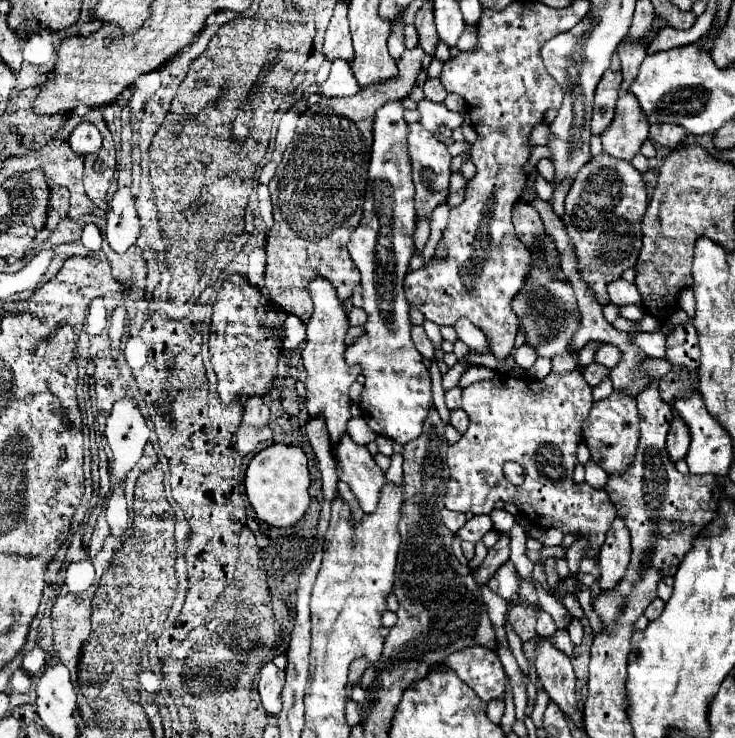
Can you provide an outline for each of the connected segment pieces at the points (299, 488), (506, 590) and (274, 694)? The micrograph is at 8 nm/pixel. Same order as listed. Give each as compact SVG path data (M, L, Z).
M273 444L259 454L255 454L247 466L245 472L245 492L255 508L257 516L267 522L269 526L287 528L293 526L305 510L309 508L309 468L307 468L307 456L301 446L289 446L289 444Z
M507 560L507 564L503 564L503 566L495 572L495 576L489 580L487 586L489 586L495 594L499 594L501 598L509 600L511 596L519 594L519 588L521 588L521 576L519 576L519 572L515 570L513 562Z
M267 662L259 672L257 690L261 694L261 702L263 702L263 708L267 710L267 714L275 716L281 710L283 680L285 680L285 672L279 670L273 662Z

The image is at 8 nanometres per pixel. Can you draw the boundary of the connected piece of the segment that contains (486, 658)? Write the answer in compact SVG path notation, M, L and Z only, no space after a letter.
M479 646L465 648L463 652L451 654L445 664L451 666L481 700L489 702L493 698L503 698L505 670L497 658L497 652Z

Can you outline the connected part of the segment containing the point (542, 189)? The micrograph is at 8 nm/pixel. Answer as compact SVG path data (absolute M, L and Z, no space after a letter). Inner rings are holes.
M540 175L537 176L535 183L538 196L542 198L542 200L551 201L554 192L552 185Z

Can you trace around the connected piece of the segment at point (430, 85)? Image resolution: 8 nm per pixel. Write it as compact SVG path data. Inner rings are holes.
M427 78L427 82L423 84L423 90L425 90L425 98L431 102L443 102L447 96L439 78Z

